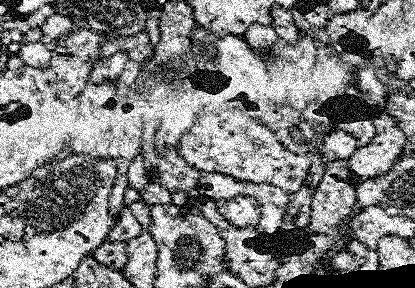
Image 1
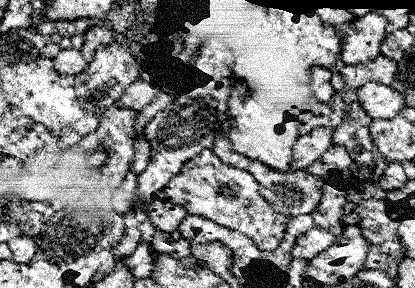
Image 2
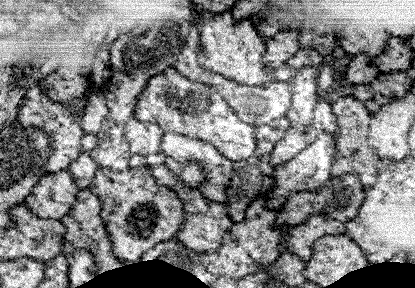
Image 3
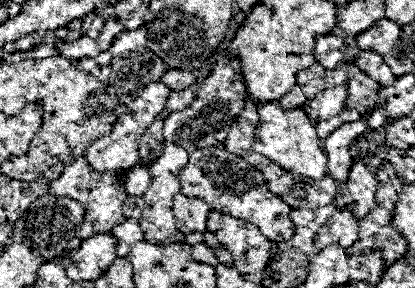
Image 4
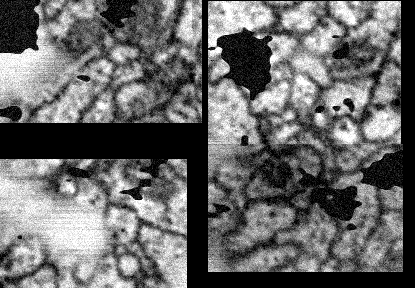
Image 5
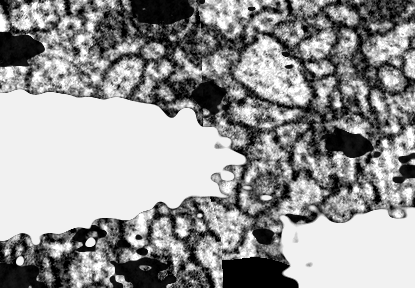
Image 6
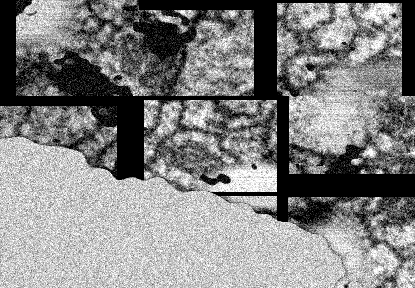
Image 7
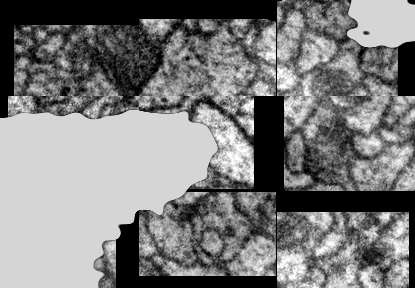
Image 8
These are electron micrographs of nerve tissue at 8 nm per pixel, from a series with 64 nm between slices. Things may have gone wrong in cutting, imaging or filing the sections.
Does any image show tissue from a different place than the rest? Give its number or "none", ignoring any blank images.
none

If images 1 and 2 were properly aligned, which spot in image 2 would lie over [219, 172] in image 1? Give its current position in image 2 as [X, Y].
[200, 217]

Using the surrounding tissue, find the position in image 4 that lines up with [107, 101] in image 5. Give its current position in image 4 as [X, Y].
[162, 129]

